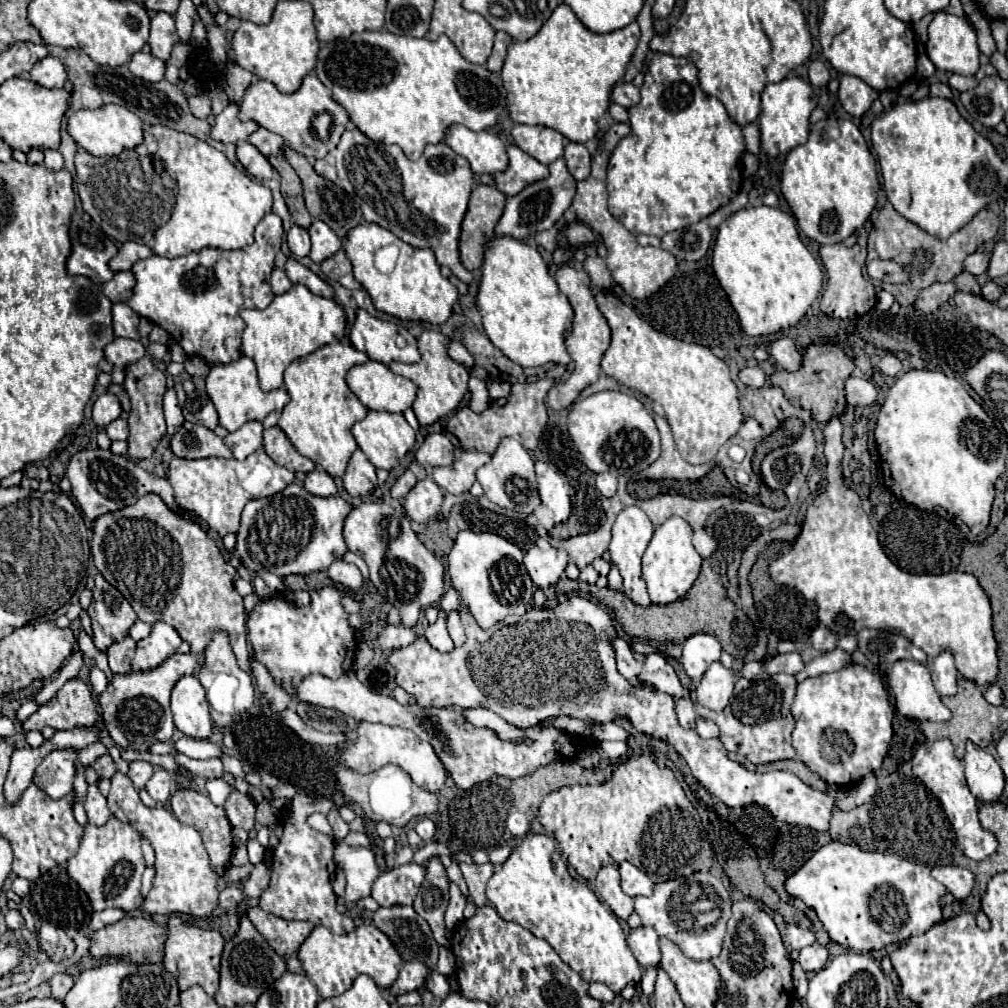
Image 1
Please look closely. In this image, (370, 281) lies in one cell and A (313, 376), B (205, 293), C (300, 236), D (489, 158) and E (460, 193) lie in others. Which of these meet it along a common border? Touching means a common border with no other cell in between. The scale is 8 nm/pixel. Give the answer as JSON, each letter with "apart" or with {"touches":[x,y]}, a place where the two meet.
{"A":"apart","B":"apart","C":"apart","D":"apart","E":{"touches":[404,240]}}

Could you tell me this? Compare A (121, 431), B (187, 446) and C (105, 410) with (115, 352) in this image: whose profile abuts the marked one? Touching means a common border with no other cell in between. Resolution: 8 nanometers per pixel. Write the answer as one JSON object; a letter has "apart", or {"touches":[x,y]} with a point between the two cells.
{"A":"apart","B":"apart","C":"apart"}

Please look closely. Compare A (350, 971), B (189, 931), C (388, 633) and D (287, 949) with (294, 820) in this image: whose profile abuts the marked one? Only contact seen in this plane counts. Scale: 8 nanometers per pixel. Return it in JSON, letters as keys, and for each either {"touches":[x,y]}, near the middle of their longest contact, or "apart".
{"A":{"touches":[336,932]},"B":"apart","C":"apart","D":{"touches":[284,918]}}

